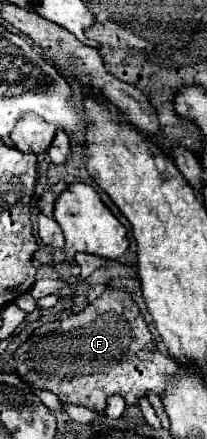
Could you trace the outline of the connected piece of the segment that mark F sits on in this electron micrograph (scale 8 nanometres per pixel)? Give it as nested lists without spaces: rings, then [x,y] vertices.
[[[107,289],[101,299],[81,313],[39,327],[17,351],[17,373],[37,389],[55,393],[63,403],[105,411],[109,395],[119,393],[127,405],[137,403],[147,391],[163,393],[167,377],[179,373],[179,365],[157,351],[155,339],[143,321],[137,303],[125,289]]]

